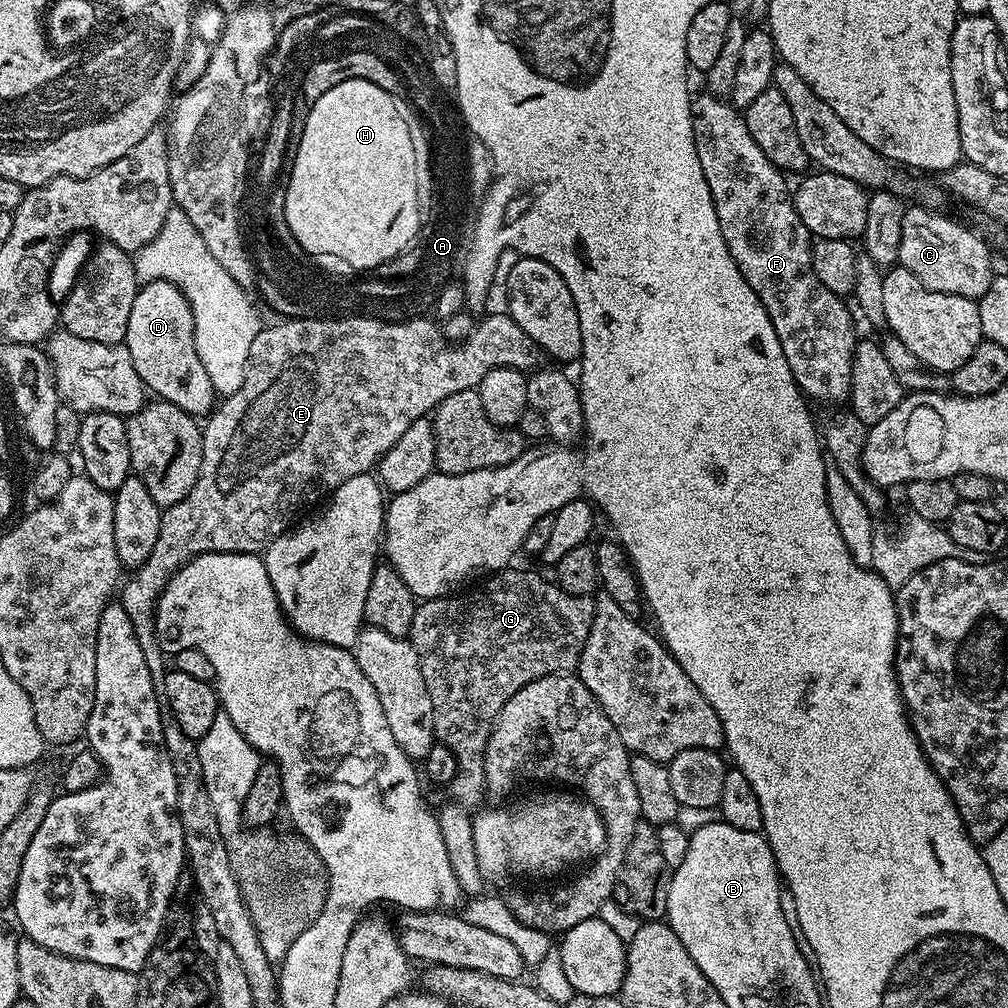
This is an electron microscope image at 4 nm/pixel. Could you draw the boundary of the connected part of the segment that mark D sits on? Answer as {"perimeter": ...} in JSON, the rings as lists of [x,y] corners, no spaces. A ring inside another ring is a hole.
{"perimeter":[[[150,280],[137,291],[134,306],[130,310],[130,322],[126,326],[124,344],[130,350],[134,370],[138,370],[144,387],[149,393],[156,392],[152,394],[178,406],[193,418],[200,418],[200,415],[203,417],[213,411],[214,393],[210,374],[206,374],[206,366],[202,366],[202,358],[198,358],[198,350],[194,346],[194,314],[178,286],[165,280]]]}

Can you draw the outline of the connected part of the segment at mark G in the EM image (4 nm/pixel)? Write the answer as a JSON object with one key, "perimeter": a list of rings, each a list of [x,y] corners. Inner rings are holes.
{"perimeter":[[[513,567],[511,570],[501,571],[499,574],[489,575],[492,577],[489,578],[488,585],[486,585],[485,588],[478,589],[477,592],[468,592],[465,596],[459,596],[460,594],[439,596],[433,600],[417,603],[410,633],[412,645],[420,659],[422,678],[426,682],[426,690],[430,694],[432,714],[438,721],[439,743],[445,744],[454,754],[454,758],[458,758],[458,774],[454,778],[454,782],[450,785],[450,792],[452,792],[451,799],[455,801],[455,803],[461,804],[463,808],[469,810],[479,809],[482,804],[480,799],[485,799],[486,796],[486,789],[484,787],[484,783],[486,782],[486,770],[484,769],[486,746],[492,733],[492,725],[495,724],[498,714],[502,710],[502,706],[506,706],[509,698],[514,694],[518,694],[518,690],[522,690],[522,686],[526,686],[538,678],[557,674],[575,673],[580,667],[580,655],[584,649],[584,643],[586,642],[588,631],[594,618],[594,606],[596,602],[592,596],[566,594],[566,590],[562,590],[551,579],[543,580],[536,572],[523,572],[522,569],[515,568],[516,567]]]}

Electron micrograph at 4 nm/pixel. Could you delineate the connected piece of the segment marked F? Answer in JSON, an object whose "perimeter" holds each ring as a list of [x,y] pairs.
{"perimeter":[[[703,94],[704,96],[696,96],[692,101],[692,129],[694,130],[694,142],[698,150],[698,162],[702,162],[702,174],[706,178],[706,182],[710,186],[710,194],[714,202],[714,210],[718,214],[718,226],[722,226],[722,238],[726,242],[726,246],[730,250],[730,258],[734,258],[734,262],[738,266],[738,270],[742,274],[742,278],[746,278],[746,282],[750,286],[750,290],[754,290],[754,294],[762,302],[764,313],[770,318],[770,322],[774,326],[774,334],[778,334],[778,342],[782,342],[782,354],[786,354],[786,362],[790,362],[790,370],[796,379],[796,385],[800,387],[800,391],[804,393],[809,401],[821,400],[824,404],[840,404],[848,400],[850,394],[850,374],[852,373],[852,359],[854,358],[854,350],[858,343],[858,335],[856,336],[856,324],[852,321],[853,309],[847,308],[845,297],[834,294],[830,290],[826,290],[826,286],[822,286],[822,282],[818,282],[818,278],[812,269],[812,246],[814,237],[809,232],[808,227],[800,223],[796,206],[794,203],[793,193],[790,191],[790,184],[786,181],[785,173],[779,168],[775,168],[770,162],[770,158],[766,158],[766,154],[762,154],[762,150],[758,146],[758,142],[754,142],[754,138],[750,134],[750,130],[746,126],[743,115],[727,99],[711,94]]]}

